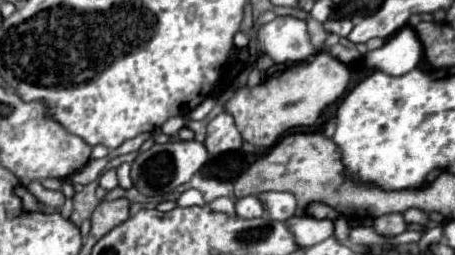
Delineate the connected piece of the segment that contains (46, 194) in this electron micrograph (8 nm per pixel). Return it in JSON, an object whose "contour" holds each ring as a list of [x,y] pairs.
{"contour":[[[36,180],[28,184],[28,192],[34,194],[34,196],[38,198],[38,202],[44,204],[46,210],[58,210],[58,208],[62,208],[62,204],[64,204],[64,200],[66,200],[62,192],[46,190],[46,188],[44,188],[40,182],[36,182]]]}

